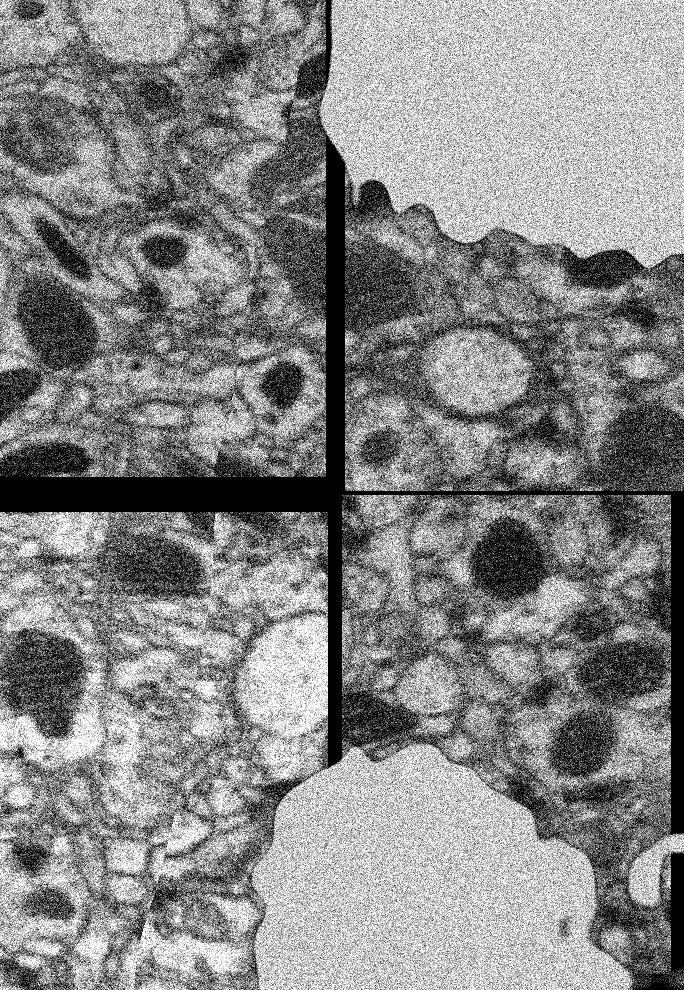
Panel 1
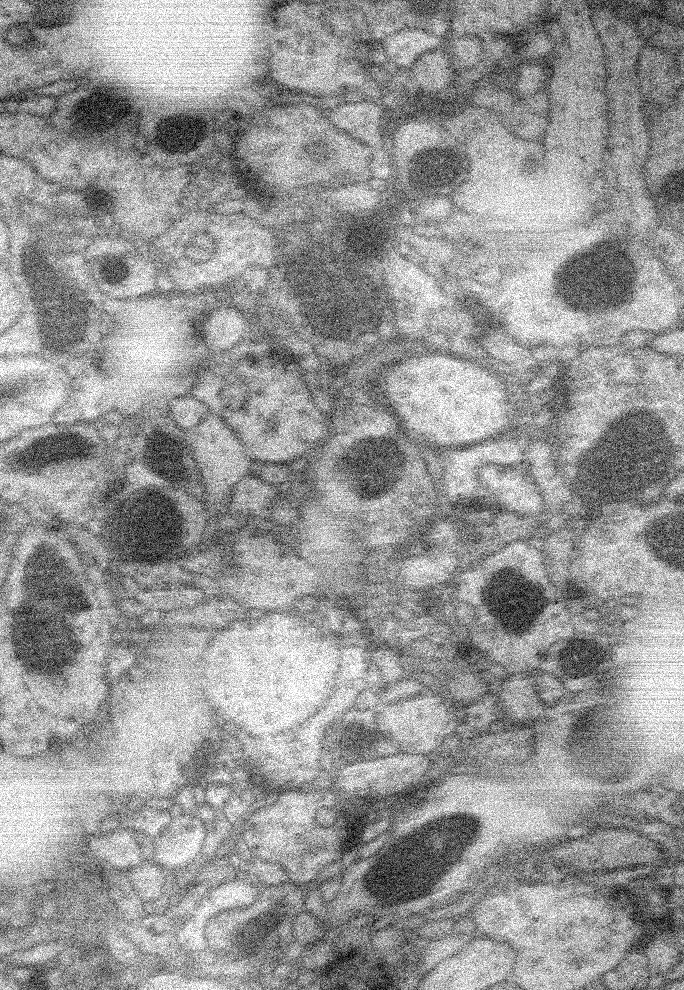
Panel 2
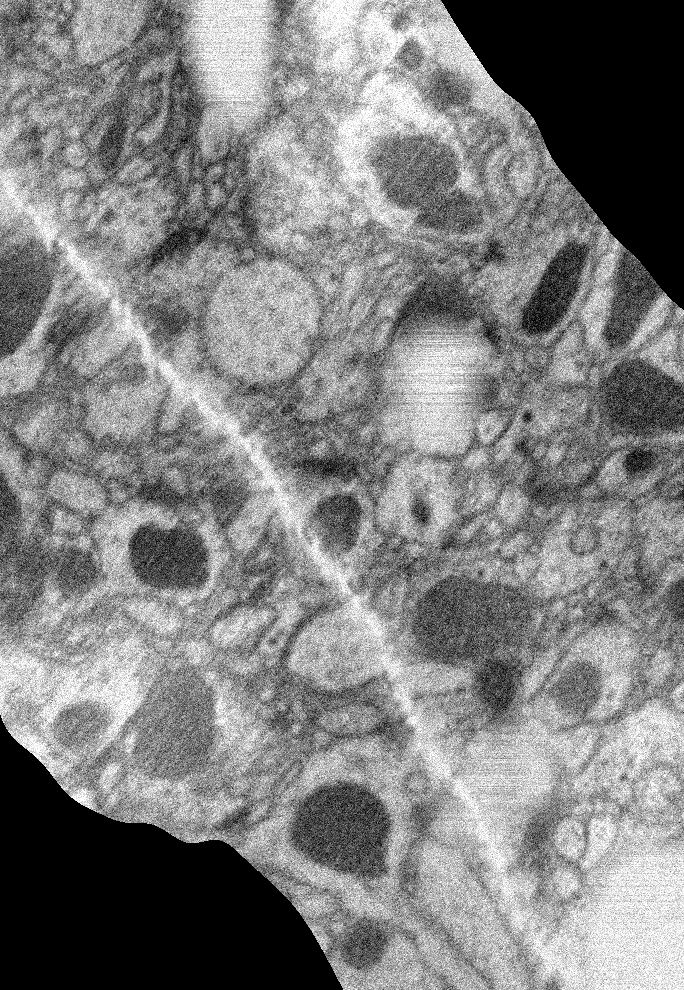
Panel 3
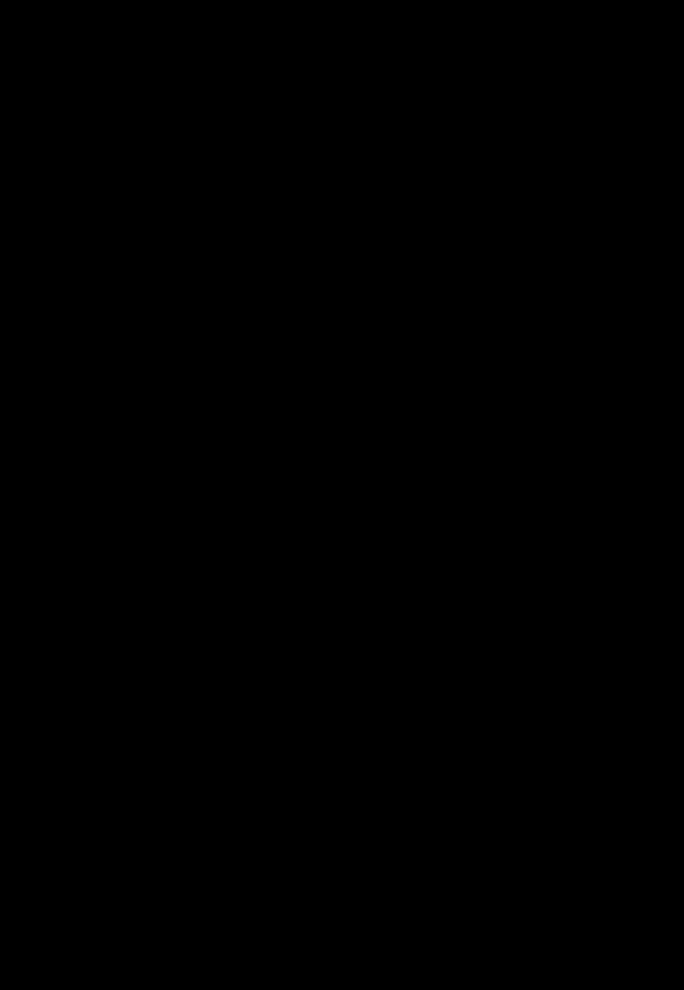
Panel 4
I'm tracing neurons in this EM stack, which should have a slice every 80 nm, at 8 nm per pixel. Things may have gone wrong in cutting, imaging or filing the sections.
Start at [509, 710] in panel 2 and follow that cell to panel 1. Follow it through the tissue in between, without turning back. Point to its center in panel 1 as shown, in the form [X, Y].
[515, 662]

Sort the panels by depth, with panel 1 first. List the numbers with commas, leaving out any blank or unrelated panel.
1, 3, 2

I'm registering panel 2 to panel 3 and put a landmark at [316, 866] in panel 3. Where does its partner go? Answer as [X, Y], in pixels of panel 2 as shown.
[644, 270]

